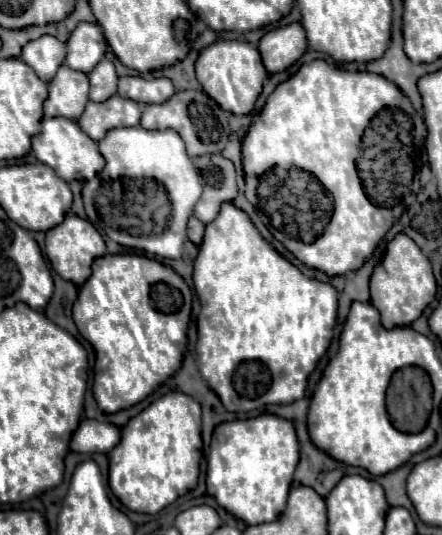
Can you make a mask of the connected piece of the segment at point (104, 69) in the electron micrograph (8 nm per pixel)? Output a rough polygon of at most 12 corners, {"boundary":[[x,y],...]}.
{"boundary":[[109,59],[89,73],[91,101],[117,93],[117,73]]}

